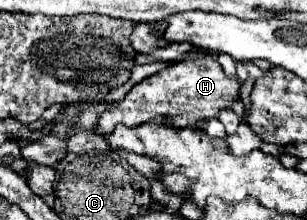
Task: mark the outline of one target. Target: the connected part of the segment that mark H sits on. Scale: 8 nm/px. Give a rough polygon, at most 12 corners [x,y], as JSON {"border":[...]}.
{"border":[[192,50],[138,82],[98,120],[176,128],[216,118],[240,100],[216,53]]}

